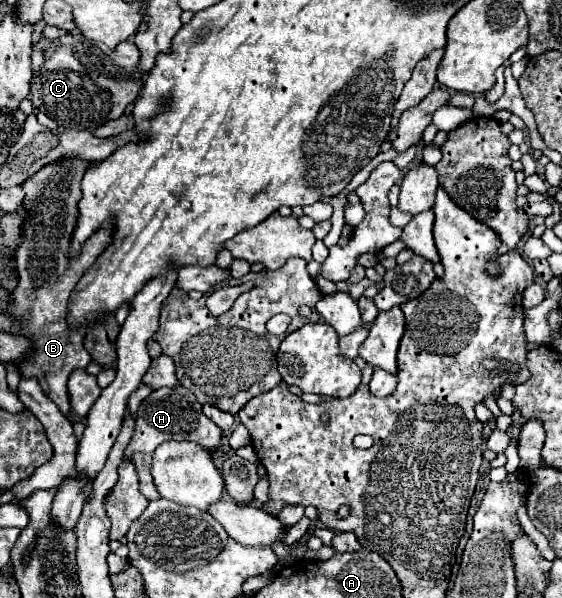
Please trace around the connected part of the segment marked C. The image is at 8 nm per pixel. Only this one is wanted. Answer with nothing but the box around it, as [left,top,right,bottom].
[32,31,142,131]

